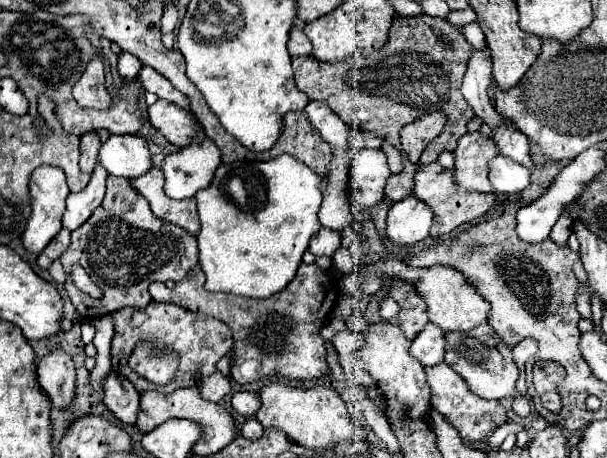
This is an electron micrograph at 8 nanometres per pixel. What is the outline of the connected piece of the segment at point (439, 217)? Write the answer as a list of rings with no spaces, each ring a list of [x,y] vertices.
[[[431,163],[431,165],[423,165],[419,167],[417,175],[415,175],[415,189],[413,195],[421,201],[425,201],[431,211],[433,211],[433,237],[441,237],[451,233],[453,229],[457,229],[463,223],[473,221],[475,217],[485,215],[497,201],[495,193],[471,193],[471,191],[461,191],[455,189],[455,171],[453,169],[445,169],[441,167],[441,163]]]

